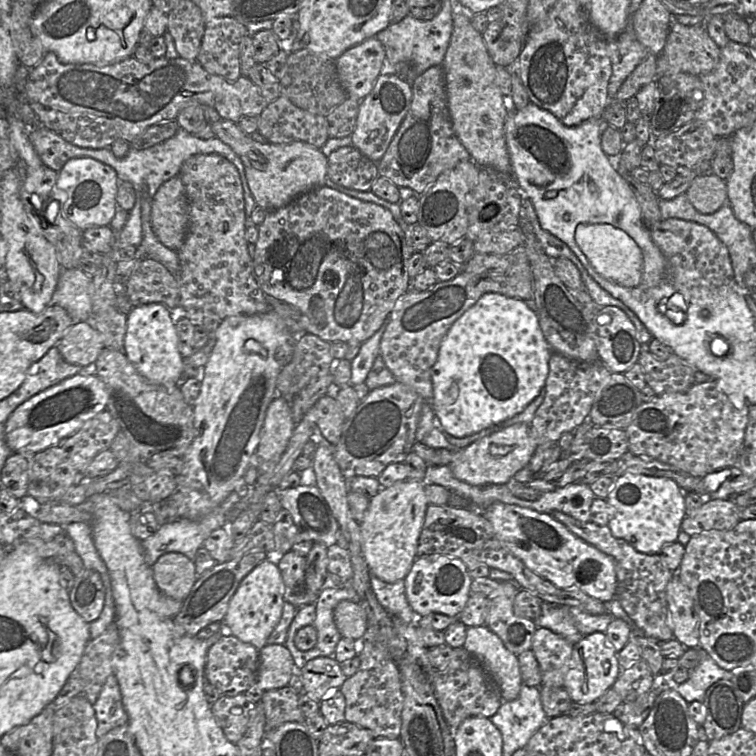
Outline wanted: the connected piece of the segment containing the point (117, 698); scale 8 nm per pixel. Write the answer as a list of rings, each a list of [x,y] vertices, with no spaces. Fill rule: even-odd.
[[[115,676],[108,677],[93,708],[97,719],[96,735],[98,738],[102,738],[116,727],[127,724],[128,716]]]

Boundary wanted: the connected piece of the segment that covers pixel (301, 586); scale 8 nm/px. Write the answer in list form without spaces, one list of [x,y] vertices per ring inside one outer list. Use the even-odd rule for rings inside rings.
[[[289,550],[278,558],[278,568],[284,583],[284,601],[300,608],[315,603],[318,594],[312,592],[305,580],[306,557]]]

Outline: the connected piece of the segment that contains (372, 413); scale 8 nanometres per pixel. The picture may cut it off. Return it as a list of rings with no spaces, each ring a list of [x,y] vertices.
[[[399,381],[370,390],[352,415],[345,420],[333,457],[345,479],[355,476],[377,478],[388,464],[404,462],[416,442],[416,430],[424,399],[411,387]]]

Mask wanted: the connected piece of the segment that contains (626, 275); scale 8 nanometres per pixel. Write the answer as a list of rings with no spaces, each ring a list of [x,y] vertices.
[[[608,223],[579,224],[575,241],[593,268],[604,278],[624,287],[636,287],[643,271],[642,252],[635,241],[623,230]]]

